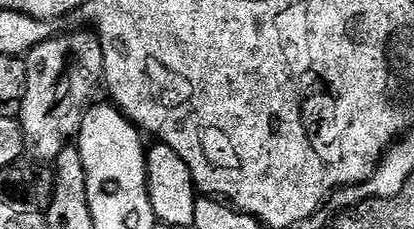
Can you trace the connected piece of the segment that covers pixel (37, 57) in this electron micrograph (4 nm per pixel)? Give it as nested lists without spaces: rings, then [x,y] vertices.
[[[83,31],[87,33],[63,33],[51,37],[45,43],[41,43],[37,47],[33,47],[25,55],[27,66],[29,67],[29,83],[25,87],[25,95],[17,103],[17,120],[21,131],[25,135],[25,147],[29,157],[32,157],[35,161],[47,161],[47,163],[54,163],[57,159],[57,155],[61,155],[61,151],[65,151],[68,147],[78,138],[79,128],[83,125],[83,117],[87,114],[88,109],[91,108],[93,102],[96,100],[95,92],[98,91],[99,85],[104,84],[103,80],[103,68],[105,67],[105,59],[103,58],[103,52],[101,51],[101,43],[99,38],[95,36],[94,32]]]

